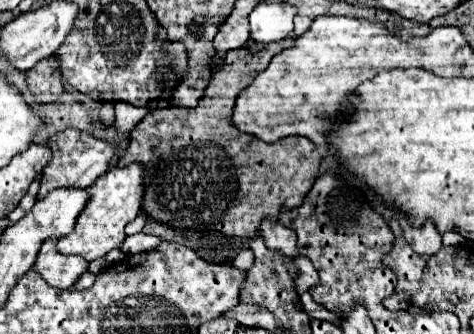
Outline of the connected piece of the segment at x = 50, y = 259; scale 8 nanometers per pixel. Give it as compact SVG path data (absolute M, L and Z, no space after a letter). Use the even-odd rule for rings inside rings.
M48 239L38 253L34 271L54 289L70 289L88 271L88 261L78 255L58 253L56 241Z

